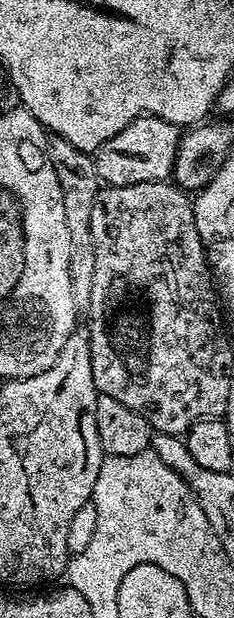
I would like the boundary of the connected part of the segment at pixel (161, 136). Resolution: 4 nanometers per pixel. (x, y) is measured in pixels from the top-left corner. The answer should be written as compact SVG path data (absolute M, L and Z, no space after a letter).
M145 115L134 119L114 139L96 150L96 173L105 186L133 185L147 181L166 181L172 177L172 168L182 138L181 126L161 117Z

